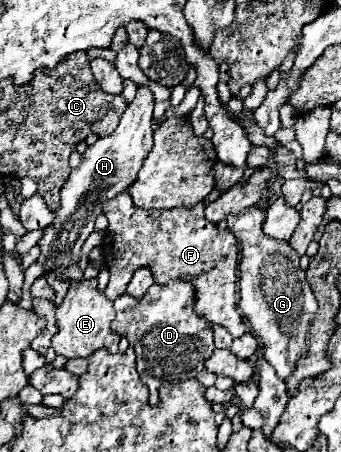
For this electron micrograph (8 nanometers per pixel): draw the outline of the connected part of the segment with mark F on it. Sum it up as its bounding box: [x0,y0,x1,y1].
[102,191,248,337]

